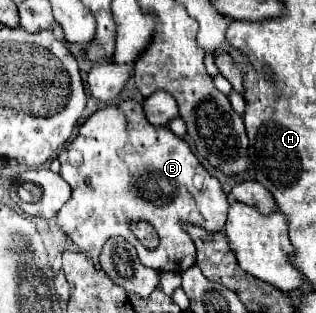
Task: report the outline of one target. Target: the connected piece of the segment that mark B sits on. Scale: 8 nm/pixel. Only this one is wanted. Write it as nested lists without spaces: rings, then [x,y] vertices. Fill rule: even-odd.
[[[122,101],[114,107],[104,107],[92,113],[82,127],[78,129],[78,135],[68,143],[68,147],[58,155],[60,161],[60,175],[66,183],[72,187],[72,197],[66,201],[62,211],[56,215],[56,225],[62,229],[62,233],[76,243],[78,249],[86,251],[94,267],[100,269],[98,255],[110,237],[124,237],[134,245],[138,251],[140,263],[162,273],[162,271],[176,271],[182,273],[188,267],[196,263],[196,247],[190,239],[190,235],[184,231],[182,223],[198,225],[210,233],[218,233],[226,225],[226,213],[228,213],[228,197],[224,195],[220,183],[216,177],[212,177],[196,159],[196,155],[190,151],[188,143],[180,137],[176,137],[168,127],[156,127],[150,125],[144,117],[142,105],[138,101]],[[128,221],[148,221],[154,225],[160,245],[156,251],[148,251],[132,233],[128,227]]]

